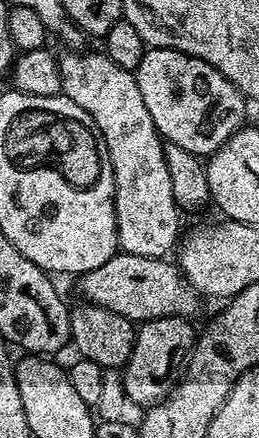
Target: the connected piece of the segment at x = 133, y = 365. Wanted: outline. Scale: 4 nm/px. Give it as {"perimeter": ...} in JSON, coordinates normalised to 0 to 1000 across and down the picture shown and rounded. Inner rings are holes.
{"perimeter":[[[622,721],[568,731],[529,751],[517,797],[494,817],[471,858],[471,886],[517,922],[591,927],[656,902],[656,856],[707,838],[726,806],[757,783],[757,749],[714,721]],[[656,868],[656,870],[653,870]]]}

